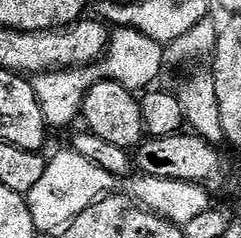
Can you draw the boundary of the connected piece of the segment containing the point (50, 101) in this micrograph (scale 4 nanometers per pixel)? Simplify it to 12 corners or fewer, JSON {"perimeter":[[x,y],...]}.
{"perimeter":[[115,29],[104,60],[37,75],[43,115],[68,126],[98,82],[150,87],[165,45]]}

